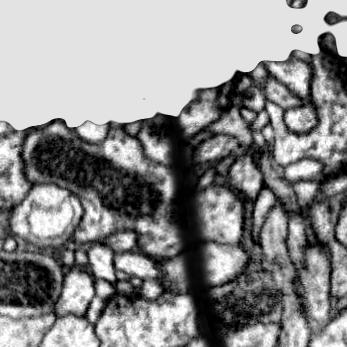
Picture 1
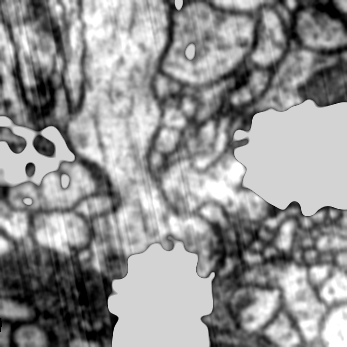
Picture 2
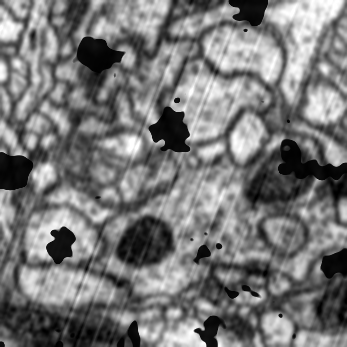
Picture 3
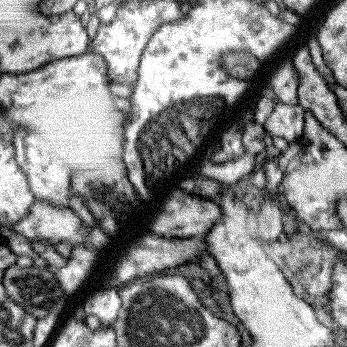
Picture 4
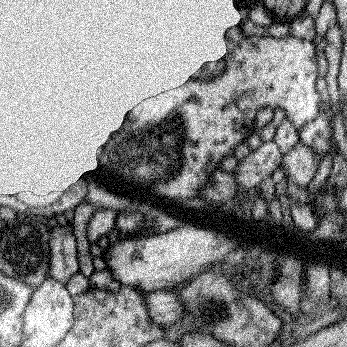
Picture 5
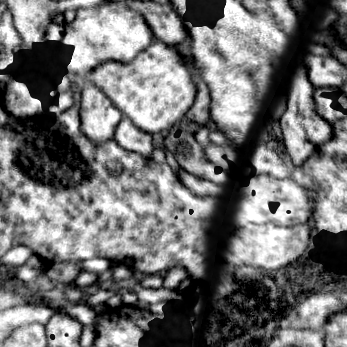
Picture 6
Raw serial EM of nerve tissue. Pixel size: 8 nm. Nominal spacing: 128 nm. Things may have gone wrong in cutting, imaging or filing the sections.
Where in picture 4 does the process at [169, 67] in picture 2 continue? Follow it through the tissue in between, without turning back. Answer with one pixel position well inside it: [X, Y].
[76, 89]

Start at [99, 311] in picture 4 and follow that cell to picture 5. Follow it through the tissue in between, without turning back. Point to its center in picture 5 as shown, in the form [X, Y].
[164, 304]

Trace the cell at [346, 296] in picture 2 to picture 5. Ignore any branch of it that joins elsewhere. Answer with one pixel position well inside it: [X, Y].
[63, 242]

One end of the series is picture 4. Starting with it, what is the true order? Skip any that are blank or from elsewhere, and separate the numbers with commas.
4, 5, 1, 3, 6, 2

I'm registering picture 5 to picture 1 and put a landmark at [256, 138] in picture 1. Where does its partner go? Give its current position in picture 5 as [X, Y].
[270, 172]

